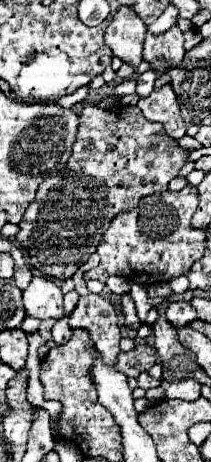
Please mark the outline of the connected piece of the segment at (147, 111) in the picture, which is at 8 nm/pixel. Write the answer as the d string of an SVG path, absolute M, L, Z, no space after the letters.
M164 85L162 89L154 89L150 97L138 101L138 107L148 121L162 123L168 137L182 139L186 135L186 123L180 115L178 101L170 85Z

